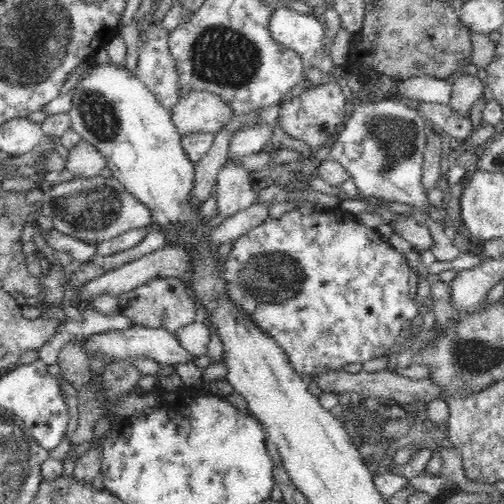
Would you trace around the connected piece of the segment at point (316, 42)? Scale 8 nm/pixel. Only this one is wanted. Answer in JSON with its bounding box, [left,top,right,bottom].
[265,5,331,57]

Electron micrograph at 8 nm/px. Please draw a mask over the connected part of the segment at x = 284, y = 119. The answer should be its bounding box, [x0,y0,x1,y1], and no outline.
[277,81,349,150]

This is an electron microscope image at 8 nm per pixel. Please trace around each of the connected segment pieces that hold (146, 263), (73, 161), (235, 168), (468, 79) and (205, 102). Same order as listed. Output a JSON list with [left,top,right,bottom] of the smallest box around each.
[[76,245,193,304],[64,140,108,178],[216,160,258,216],[449,72,486,114],[171,90,235,136]]

